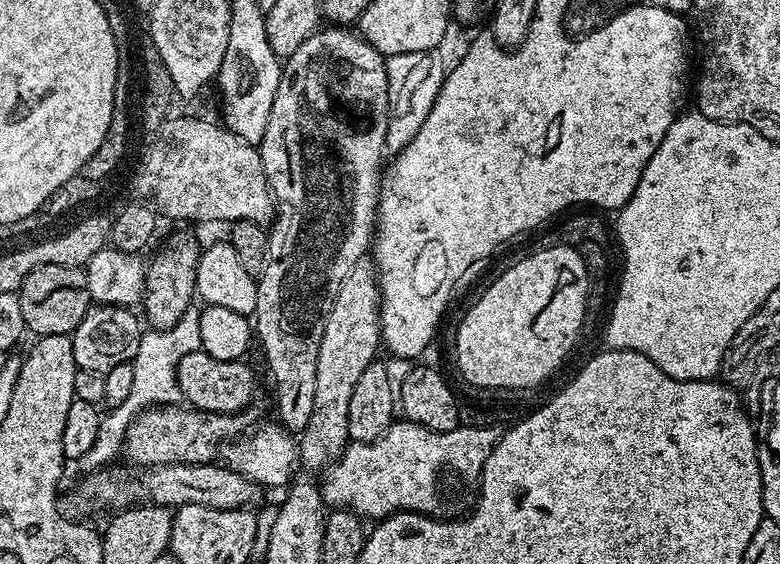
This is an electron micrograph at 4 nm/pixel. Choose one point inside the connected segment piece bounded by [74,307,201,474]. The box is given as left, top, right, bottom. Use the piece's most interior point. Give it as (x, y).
(155, 383)

